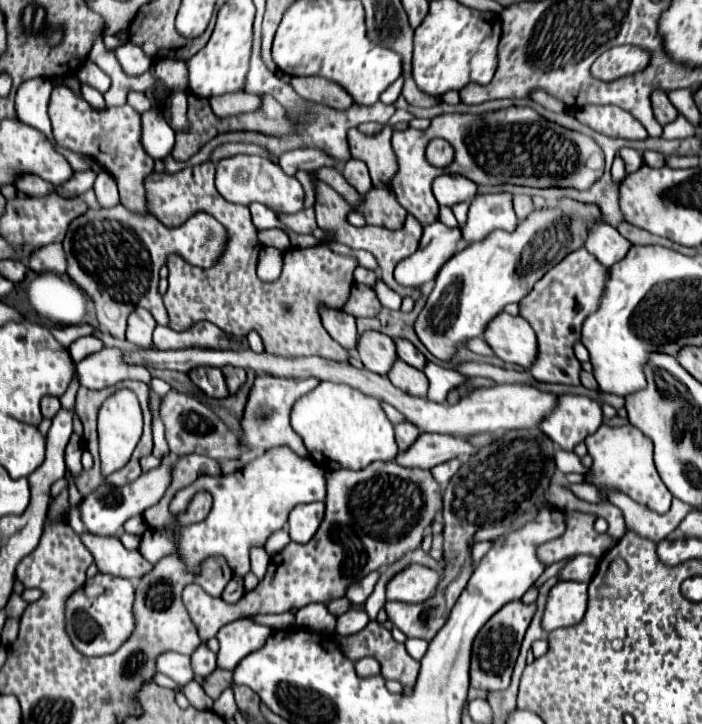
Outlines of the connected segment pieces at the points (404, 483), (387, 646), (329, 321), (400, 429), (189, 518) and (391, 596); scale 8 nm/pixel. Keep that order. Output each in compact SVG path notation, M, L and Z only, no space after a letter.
M375 461L375 465L361 469L359 473L351 473L347 469L339 471L327 471L327 511L325 519L319 525L313 539L305 545L291 543L287 549L271 557L271 565L267 569L267 577L253 589L251 593L245 593L243 599L235 605L225 603L223 599L215 599L207 595L199 585L187 585L183 591L185 607L195 621L199 629L199 637L203 641L209 641L217 635L217 631L241 617L253 617L253 615L269 615L269 613L287 613L291 609L301 609L309 603L327 603L331 599L345 597L347 589L361 581L371 571L377 571L379 567L387 567L395 563L399 557L403 557L409 551L415 551L421 547L425 529L435 521L435 515L443 509L443 489L427 469L409 469L397 463L389 461Z
M371 621L363 631L355 635L337 637L337 641L347 657L351 657L351 661L357 661L361 657L375 657L381 663L381 675L385 679L395 679L407 689L415 685L419 661L415 661L407 653L405 645L397 643L391 637L391 631L377 621Z
M323 309L323 325L327 329L327 333L347 351L357 349L357 341L359 341L359 333L357 333L357 325L355 325L355 317L351 317L345 311L329 311Z
M409 421L395 425L395 433L397 433L397 441L399 441L399 451L407 451L419 437L419 429L415 429L415 425L411 425Z
M199 491L195 493L195 497L191 499L189 507L177 515L177 519L183 523L183 525L191 525L191 523L199 523L203 521L211 511L211 495L207 491Z
M409 565L387 585L387 601L425 603L437 591L441 575L421 565Z

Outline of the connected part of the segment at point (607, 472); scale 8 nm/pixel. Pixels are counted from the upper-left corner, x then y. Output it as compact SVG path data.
M601 425L593 435L585 439L587 451L593 457L593 467L591 473L585 477L589 483L597 485L599 491L605 495L609 489L619 489L627 493L633 501L639 505L663 515L671 507L671 493L663 485L655 463L653 463L653 443L649 437L643 437L639 429L633 425L623 425L623 427L607 427Z

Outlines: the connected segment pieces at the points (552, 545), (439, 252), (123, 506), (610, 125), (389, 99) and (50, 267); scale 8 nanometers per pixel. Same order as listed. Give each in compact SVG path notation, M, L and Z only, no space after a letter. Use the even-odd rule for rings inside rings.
M569 511L567 513L567 531L563 537L549 541L547 545L539 547L539 559L547 561L547 565L561 561L563 555L581 555L589 553L593 557L601 557L607 553L613 545L615 539L611 535L601 535L593 529L597 515L589 513L579 513L579 511Z
M441 221L423 227L423 237L417 253L413 253L395 267L395 281L403 287L423 287L455 253L459 239L459 229L449 229Z
M163 459L163 463L157 469L143 473L139 479L135 479L123 487L115 487L115 485L109 485L103 481L79 505L81 521L87 529L87 533L91 533L91 535L115 535L117 537L123 531L123 523L129 517L141 515L147 507L155 505L159 501L159 497L163 497L167 481L171 481L171 463L167 459Z
M585 105L575 113L575 117L589 125L591 129L623 139L645 139L645 127L633 119L631 113L615 107L615 105Z
M401 75L385 93L383 93L383 97L381 97L381 103L385 103L385 105L393 105L395 101L397 101L397 97L401 95L401 89L403 89L403 81L405 81L405 77Z
M55 243L55 245L45 245L45 247L35 249L29 255L29 267L36 273L51 271L63 275L65 273L63 247L59 243Z

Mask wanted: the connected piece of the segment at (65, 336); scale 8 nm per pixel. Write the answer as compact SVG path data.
M73 325L73 327L63 327L63 329L51 329L55 333L55 337L59 337L59 341L63 341L65 345L71 345L75 339L91 335L93 327L91 325Z

